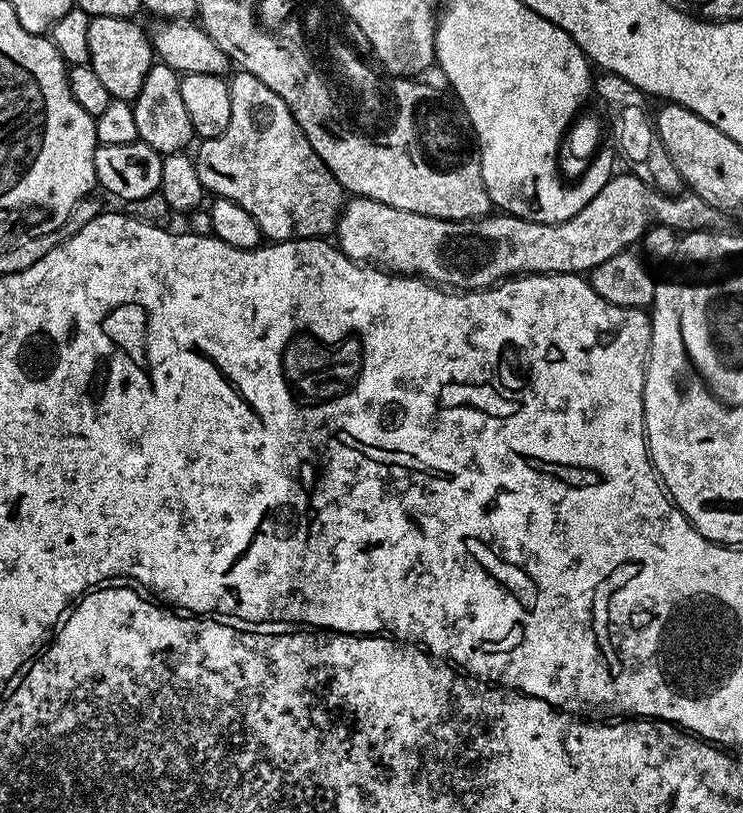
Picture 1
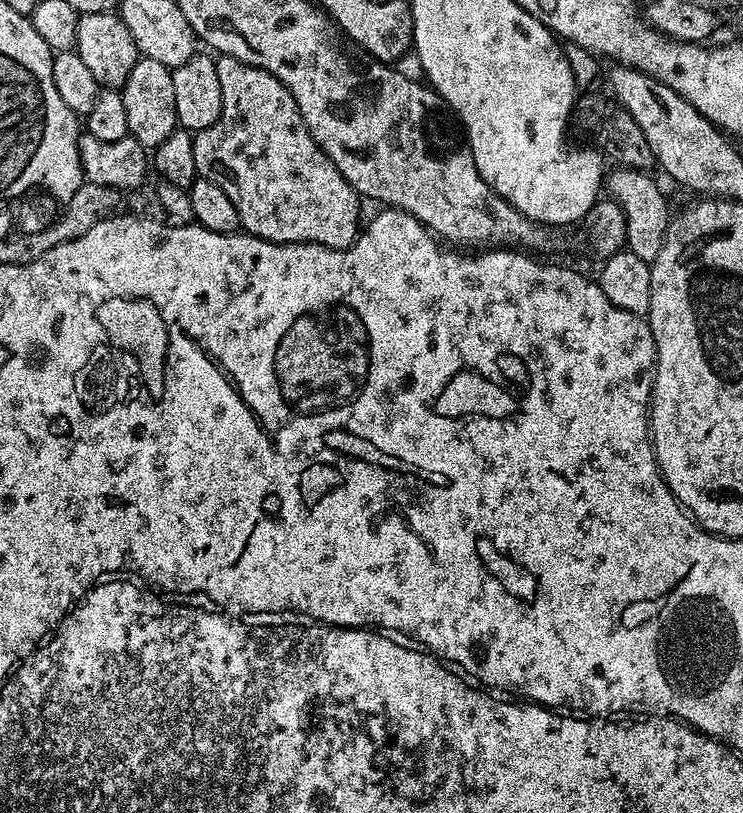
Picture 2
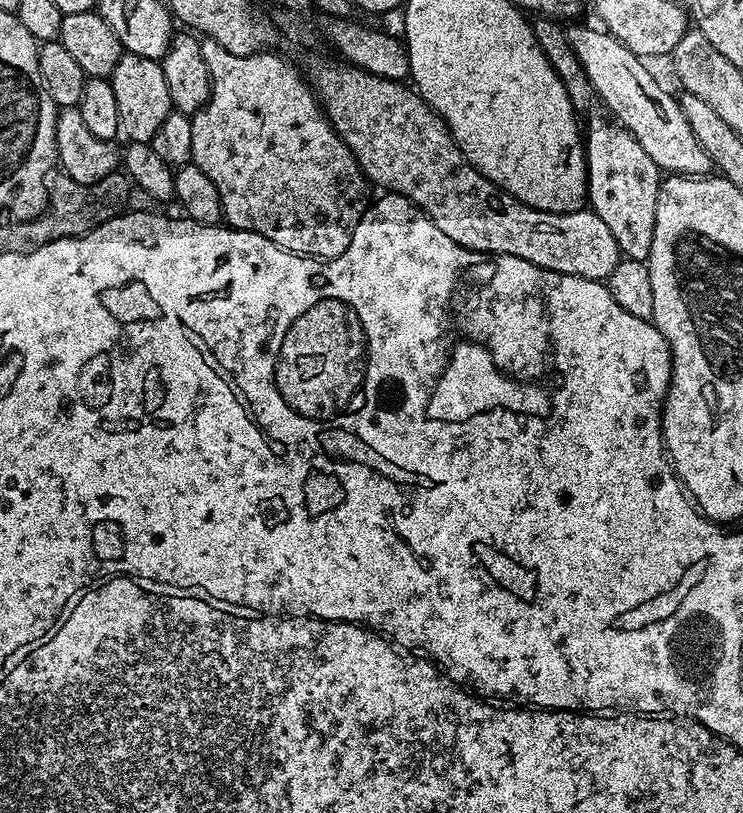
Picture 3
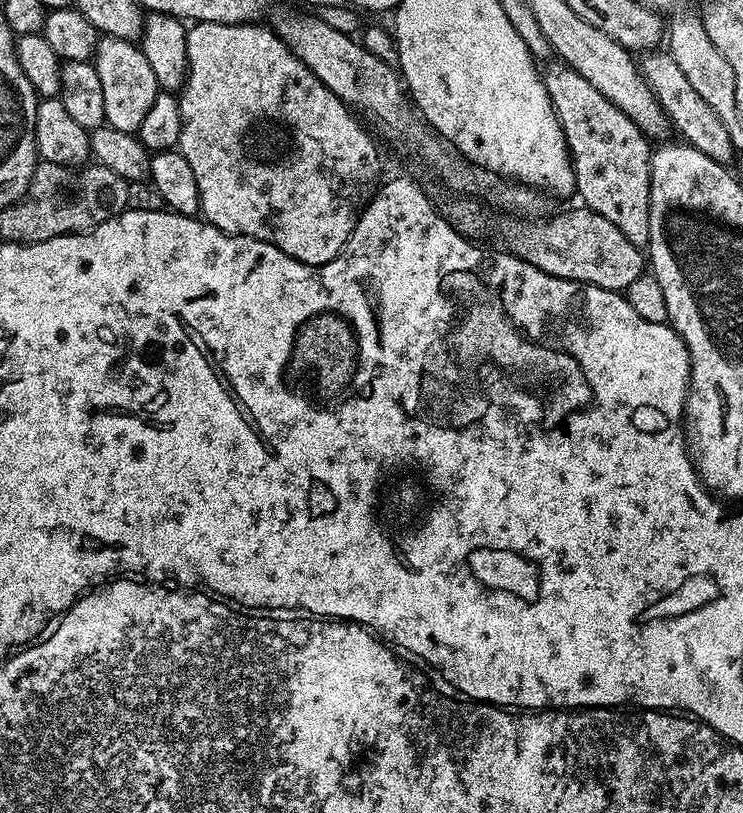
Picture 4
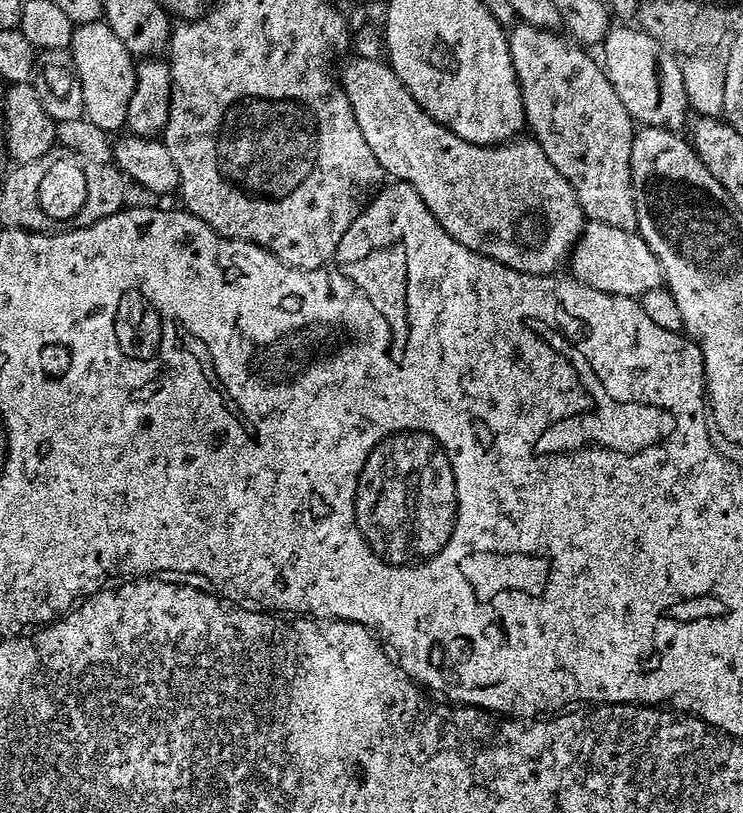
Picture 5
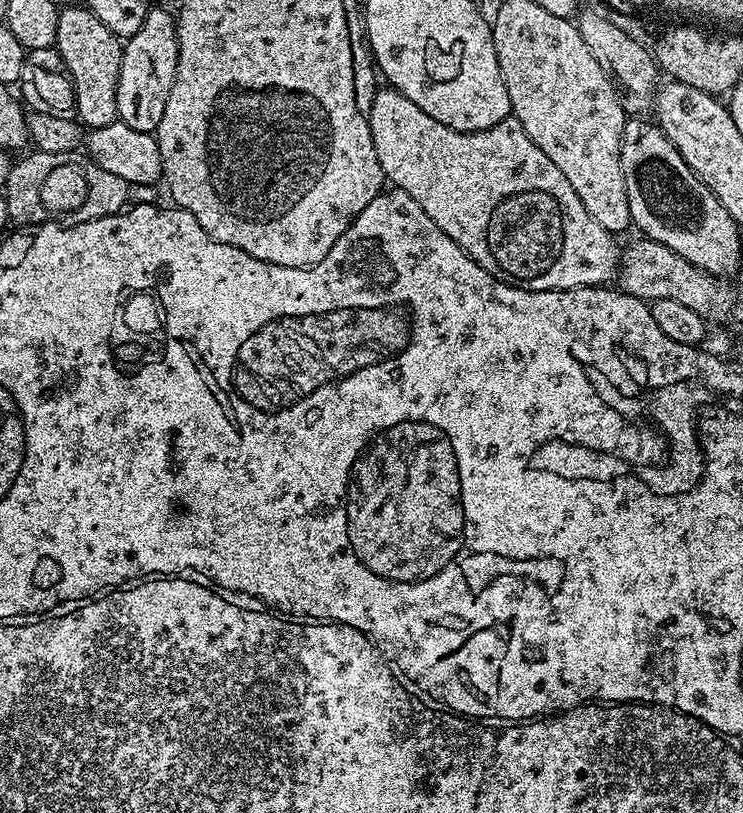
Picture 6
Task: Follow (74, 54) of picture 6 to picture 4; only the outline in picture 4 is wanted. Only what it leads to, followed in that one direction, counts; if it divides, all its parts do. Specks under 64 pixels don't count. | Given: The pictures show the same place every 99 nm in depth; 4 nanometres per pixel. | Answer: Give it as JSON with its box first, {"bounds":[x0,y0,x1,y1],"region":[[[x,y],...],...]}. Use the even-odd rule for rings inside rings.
{"bounds":[94,35,161,133],"region":[[[101,35],[96,41],[94,63],[98,79],[102,82],[102,106],[107,127],[139,133],[146,110],[150,110],[156,93],[161,91],[159,82],[154,78],[154,70],[150,70],[150,62],[146,62],[146,54],[139,43]]]}

